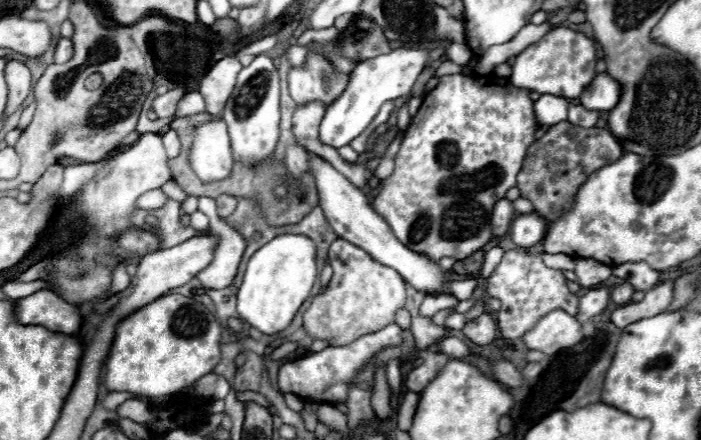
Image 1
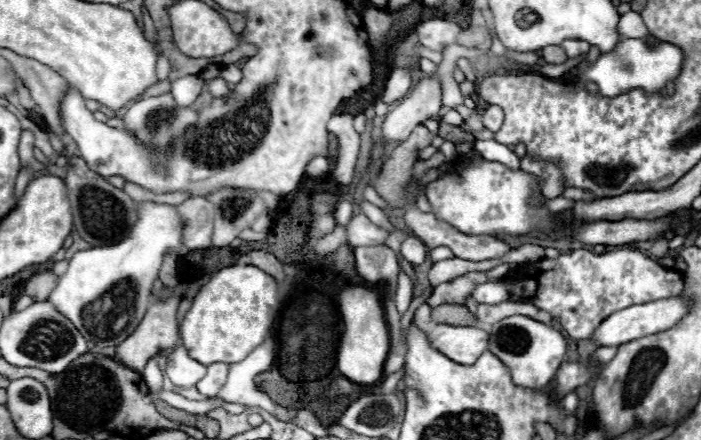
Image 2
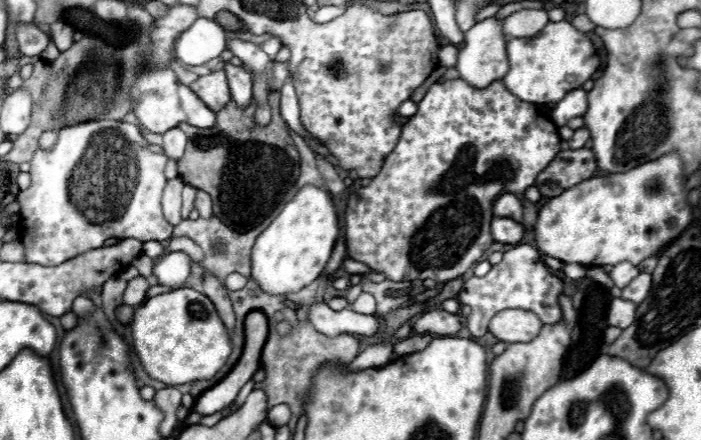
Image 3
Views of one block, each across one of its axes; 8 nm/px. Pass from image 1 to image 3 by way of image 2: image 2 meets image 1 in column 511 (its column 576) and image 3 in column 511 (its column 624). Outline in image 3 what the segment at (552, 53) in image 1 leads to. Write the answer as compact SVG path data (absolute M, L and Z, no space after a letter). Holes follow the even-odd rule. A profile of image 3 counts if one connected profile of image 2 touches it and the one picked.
M568 20L548 22L536 36L512 38L506 42L510 62L508 74L502 78L504 86L524 102L550 104L562 100L570 90L580 88L600 66L600 58L590 38L572 26Z

